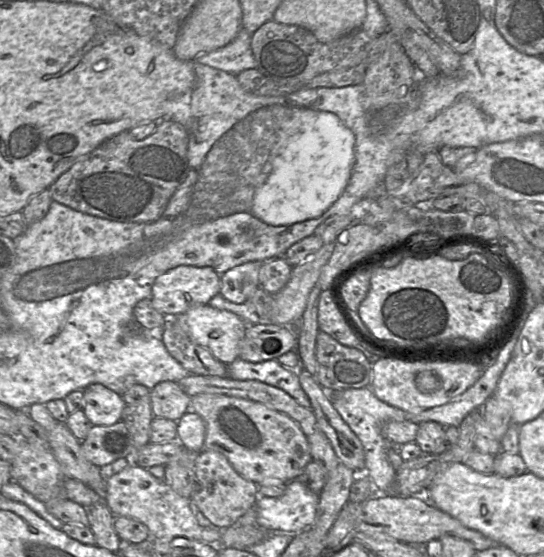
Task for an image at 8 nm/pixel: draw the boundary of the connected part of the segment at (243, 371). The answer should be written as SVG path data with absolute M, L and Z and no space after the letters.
M237 358L227 365L227 376L236 380L257 380L277 387L293 397L299 405L310 409L310 401L300 385L298 371L286 368L277 359L254 363Z

